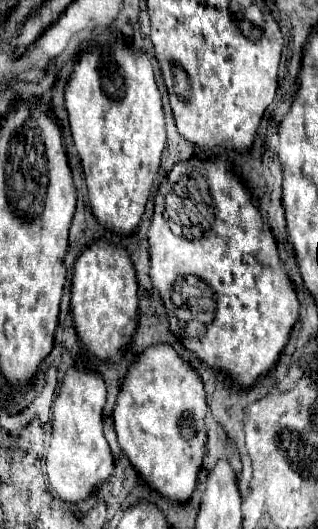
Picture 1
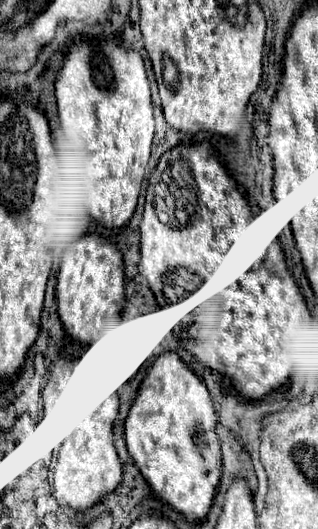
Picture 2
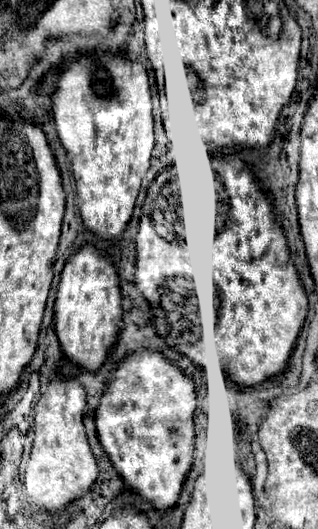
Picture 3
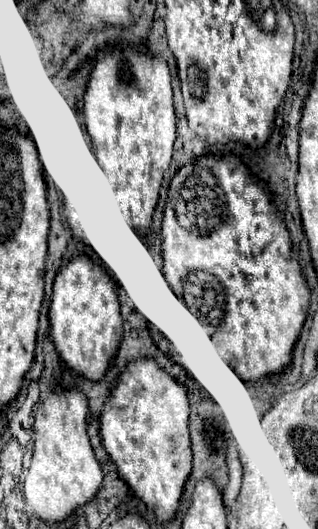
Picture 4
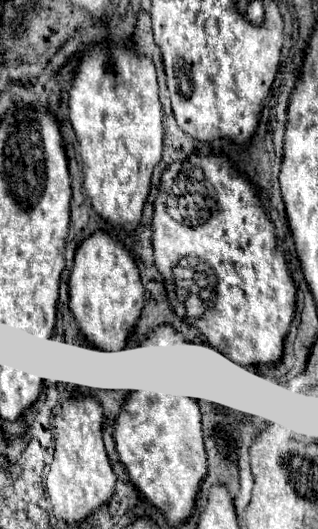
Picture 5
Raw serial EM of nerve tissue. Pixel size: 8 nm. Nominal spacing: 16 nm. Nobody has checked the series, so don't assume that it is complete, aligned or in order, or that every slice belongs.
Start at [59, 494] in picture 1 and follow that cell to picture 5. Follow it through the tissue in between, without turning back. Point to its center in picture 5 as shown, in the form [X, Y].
[82, 478]

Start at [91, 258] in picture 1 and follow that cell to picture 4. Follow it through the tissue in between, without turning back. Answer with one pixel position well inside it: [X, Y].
[85, 319]

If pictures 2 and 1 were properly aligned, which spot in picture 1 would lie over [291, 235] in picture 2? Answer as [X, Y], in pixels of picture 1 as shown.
[284, 228]

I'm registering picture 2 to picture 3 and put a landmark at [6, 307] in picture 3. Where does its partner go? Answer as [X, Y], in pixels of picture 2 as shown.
[5, 292]

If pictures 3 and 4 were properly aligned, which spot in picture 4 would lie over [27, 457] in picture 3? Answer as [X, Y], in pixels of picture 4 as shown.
[27, 465]

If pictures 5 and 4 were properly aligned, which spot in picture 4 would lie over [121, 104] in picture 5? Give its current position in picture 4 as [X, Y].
[135, 111]

